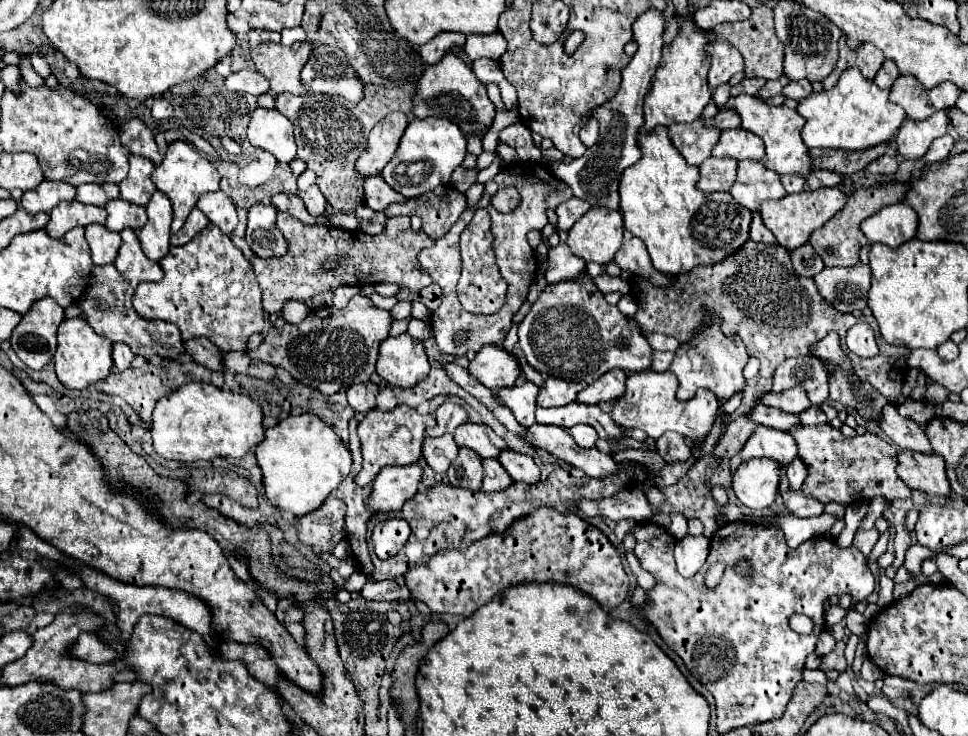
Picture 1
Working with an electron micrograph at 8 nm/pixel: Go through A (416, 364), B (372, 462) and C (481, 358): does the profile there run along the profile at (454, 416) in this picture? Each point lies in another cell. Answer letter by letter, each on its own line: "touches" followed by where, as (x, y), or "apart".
A: apart
B: touches (435, 420)
C: apart

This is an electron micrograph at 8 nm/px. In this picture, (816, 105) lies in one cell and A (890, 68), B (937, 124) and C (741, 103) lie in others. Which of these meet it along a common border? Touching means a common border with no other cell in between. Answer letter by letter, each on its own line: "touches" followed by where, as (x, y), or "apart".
A: touches (879, 86)
B: touches (897, 134)
C: touches (802, 129)

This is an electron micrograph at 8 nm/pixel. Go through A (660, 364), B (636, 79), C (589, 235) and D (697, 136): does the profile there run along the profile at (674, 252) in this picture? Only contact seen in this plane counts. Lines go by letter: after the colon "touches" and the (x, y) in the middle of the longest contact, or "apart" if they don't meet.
A: apart
B: touches (628, 167)
C: touches (622, 219)
D: touches (678, 150)

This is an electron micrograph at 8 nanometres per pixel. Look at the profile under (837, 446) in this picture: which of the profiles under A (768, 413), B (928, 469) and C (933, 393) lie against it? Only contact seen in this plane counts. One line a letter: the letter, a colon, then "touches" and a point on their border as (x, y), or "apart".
A: touches (794, 426)
B: touches (898, 474)
C: apart

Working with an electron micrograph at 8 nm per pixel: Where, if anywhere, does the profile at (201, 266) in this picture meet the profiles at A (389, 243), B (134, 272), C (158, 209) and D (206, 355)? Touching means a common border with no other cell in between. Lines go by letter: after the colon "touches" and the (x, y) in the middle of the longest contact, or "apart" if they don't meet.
A: touches (259, 287)
B: touches (155, 281)
C: touches (166, 254)
D: touches (207, 341)

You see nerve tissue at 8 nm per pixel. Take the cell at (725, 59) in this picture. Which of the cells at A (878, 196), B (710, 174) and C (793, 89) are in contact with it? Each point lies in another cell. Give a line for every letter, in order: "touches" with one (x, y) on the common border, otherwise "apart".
A: apart
B: apart
C: apart

